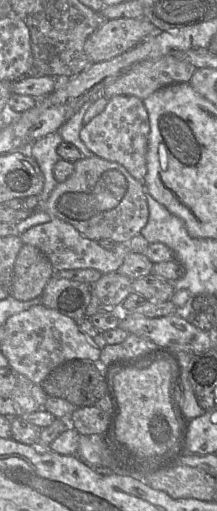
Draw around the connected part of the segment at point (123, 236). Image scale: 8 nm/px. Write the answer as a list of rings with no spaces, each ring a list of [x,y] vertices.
[[[96,155],[90,158],[83,157],[74,163],[72,174],[65,181],[57,183],[46,202],[40,202],[34,210],[16,210],[17,222],[27,218],[34,211],[43,211],[52,218],[71,224],[83,236],[91,240],[112,239],[117,243],[129,243],[134,236],[141,234],[149,218],[147,191],[143,182],[135,179],[121,164]]]

